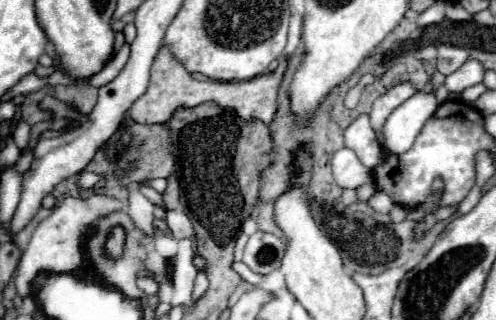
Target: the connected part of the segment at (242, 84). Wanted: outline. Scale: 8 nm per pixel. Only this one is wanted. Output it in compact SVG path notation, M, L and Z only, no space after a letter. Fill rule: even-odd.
M162 45L152 63L150 85L148 85L146 93L132 103L132 107L128 109L128 115L136 123L166 123L180 107L196 107L200 103L214 101L220 107L234 109L238 113L238 117L242 117L246 121L262 119L264 123L270 123L276 113L276 93L278 93L278 85L282 81L286 67L288 67L286 59L280 59L280 63L274 71L258 75L248 81L196 81L184 69L184 65L172 55L172 51L166 45Z

